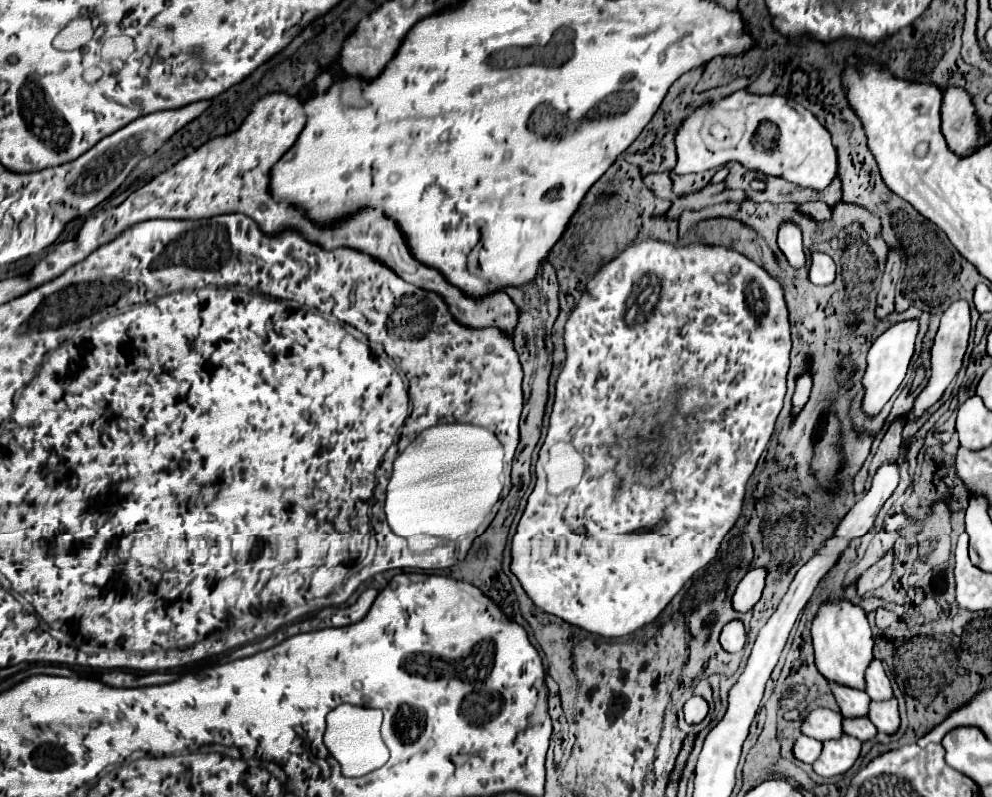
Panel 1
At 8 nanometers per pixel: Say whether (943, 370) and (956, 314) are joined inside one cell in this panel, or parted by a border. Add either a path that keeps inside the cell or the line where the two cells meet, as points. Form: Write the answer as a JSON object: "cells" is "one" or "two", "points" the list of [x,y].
{"cells":"one","points":[[949,341]]}

